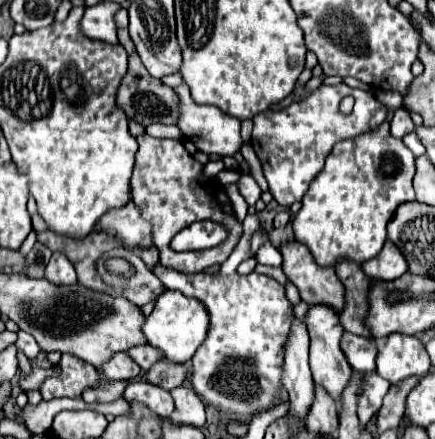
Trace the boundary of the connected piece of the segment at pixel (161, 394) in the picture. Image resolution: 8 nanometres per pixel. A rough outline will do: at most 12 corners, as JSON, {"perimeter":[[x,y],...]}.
{"perimeter":[[131,382],[125,400],[139,400],[161,418],[175,410],[167,390]]}

